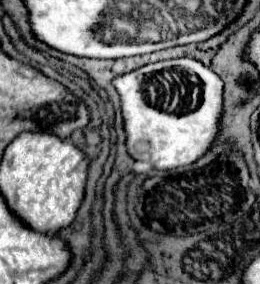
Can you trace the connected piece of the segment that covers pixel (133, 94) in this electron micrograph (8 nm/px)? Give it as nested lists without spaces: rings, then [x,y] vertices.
[[[180,57],[144,65],[114,79],[114,87],[122,99],[128,153],[136,161],[148,161],[162,171],[192,165],[210,153],[222,131],[224,83],[196,59]]]

